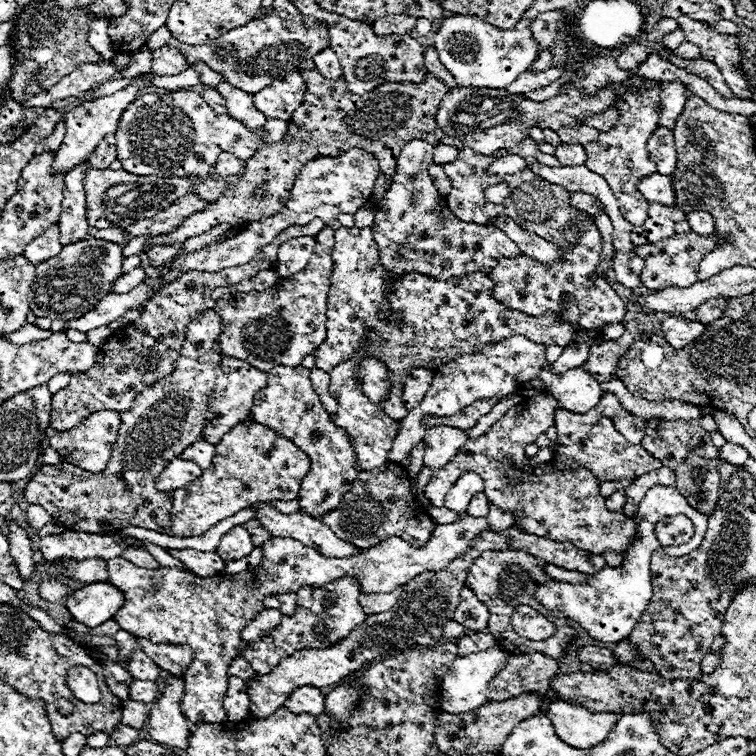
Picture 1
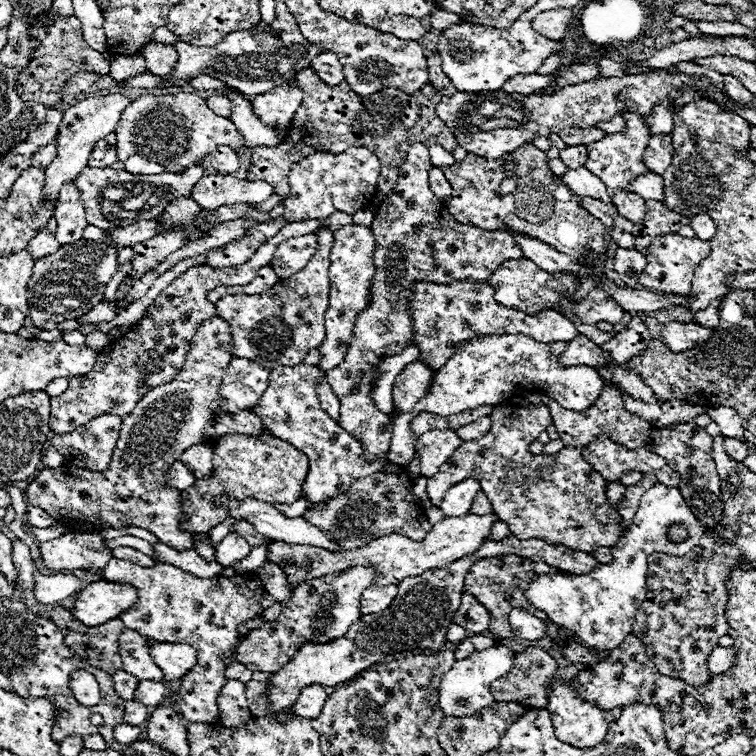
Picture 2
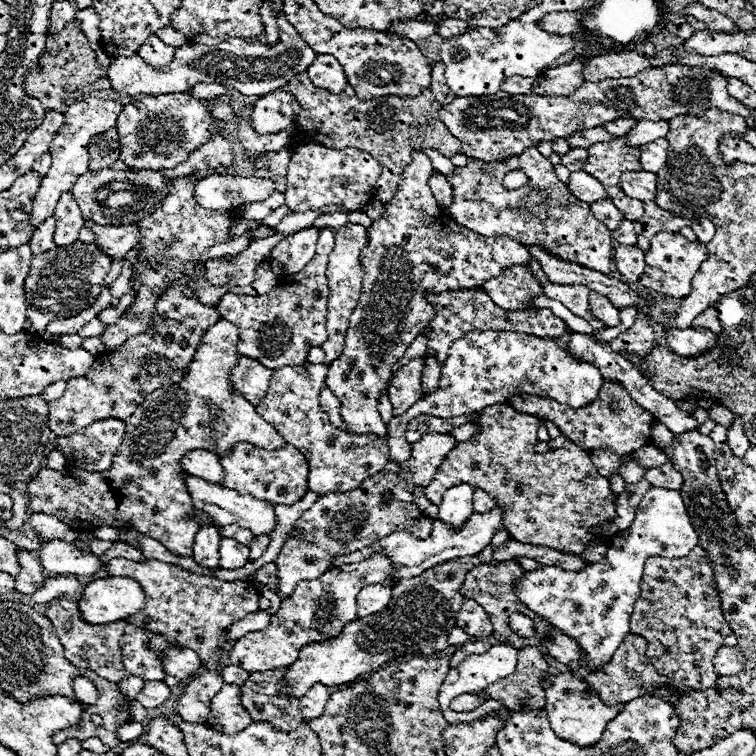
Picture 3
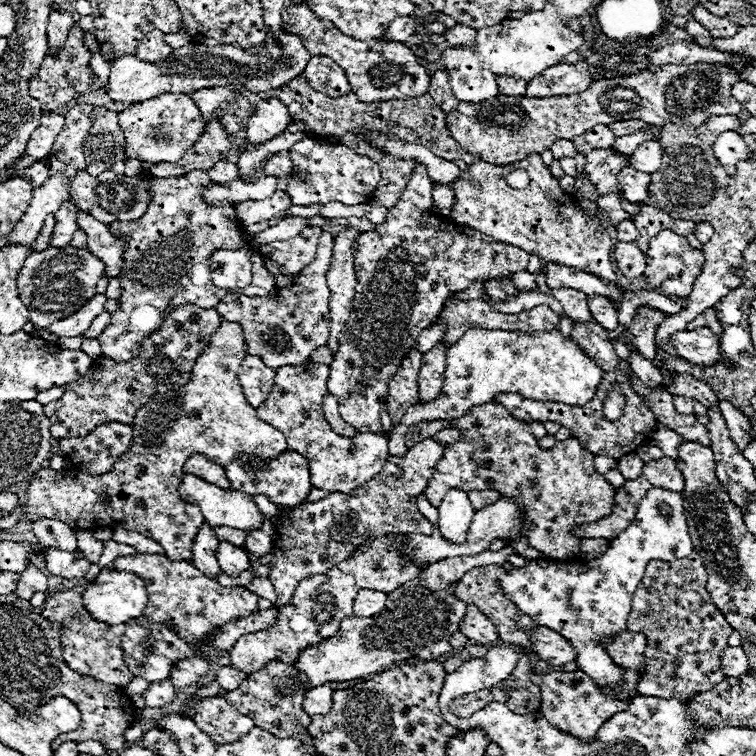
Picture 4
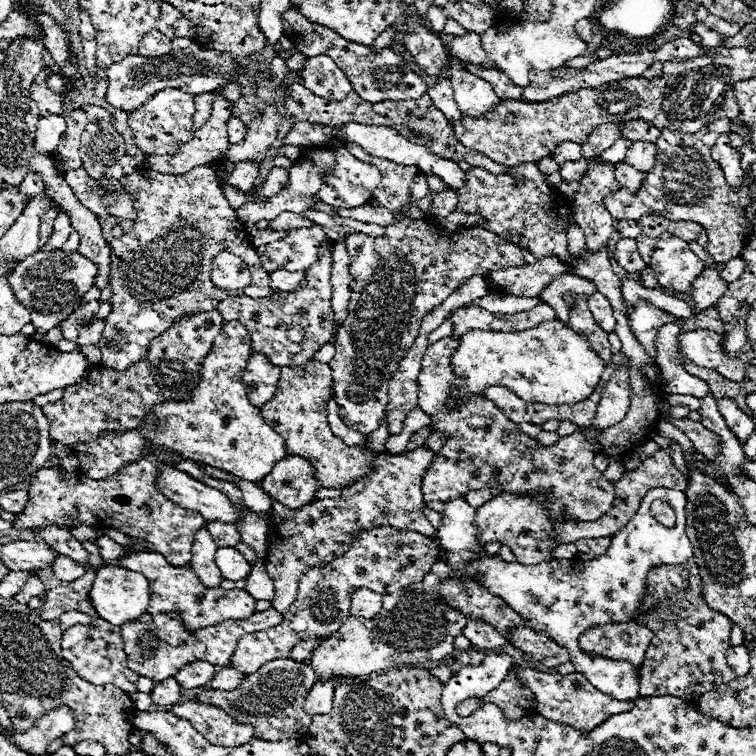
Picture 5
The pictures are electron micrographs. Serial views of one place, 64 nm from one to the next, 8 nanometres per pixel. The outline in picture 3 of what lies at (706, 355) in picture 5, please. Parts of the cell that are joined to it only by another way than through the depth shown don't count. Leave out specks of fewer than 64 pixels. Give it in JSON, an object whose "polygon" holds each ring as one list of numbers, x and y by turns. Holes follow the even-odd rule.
{"polygon":[[670,328,664,332,668,348,678,356,696,356,714,346,716,334,708,328]]}

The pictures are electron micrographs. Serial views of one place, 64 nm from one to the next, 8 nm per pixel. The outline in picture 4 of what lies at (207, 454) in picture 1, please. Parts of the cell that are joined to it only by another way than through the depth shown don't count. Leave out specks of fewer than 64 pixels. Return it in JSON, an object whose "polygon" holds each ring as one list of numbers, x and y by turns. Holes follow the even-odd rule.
{"polygon":[[194,454,194,456,190,456,190,458,186,460,184,472,186,472,186,474,200,476,200,478,206,480,206,482,218,484,220,488,232,490,230,484,228,484,228,478,224,476,224,468,222,468,220,464,216,464,216,462,212,462,212,460,208,460,208,458,198,456,198,454]]}

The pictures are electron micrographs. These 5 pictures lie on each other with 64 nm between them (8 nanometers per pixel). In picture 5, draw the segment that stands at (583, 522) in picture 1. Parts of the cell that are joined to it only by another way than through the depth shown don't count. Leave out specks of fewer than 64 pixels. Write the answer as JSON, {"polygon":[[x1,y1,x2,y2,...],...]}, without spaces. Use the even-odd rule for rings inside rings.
{"polygon":[[442,338,424,352,422,372,418,378,418,406,432,416,432,426,446,432,450,438,434,458,430,470,422,478,424,502,440,512,446,500,464,496,474,488,498,488,514,494,548,494,546,508,554,522,566,520,598,520,614,502,614,484,594,468,596,432,574,432,560,438,552,446,542,446,538,440,524,434,518,424,506,418,502,410,486,398,472,398,456,412,446,412,442,406,448,400,448,388,454,382,450,356,458,348,458,338],[574,542,558,544,558,546,552,550,552,556,554,556,554,558,560,558,560,560,570,560,570,558,576,556,576,544,574,544]]}

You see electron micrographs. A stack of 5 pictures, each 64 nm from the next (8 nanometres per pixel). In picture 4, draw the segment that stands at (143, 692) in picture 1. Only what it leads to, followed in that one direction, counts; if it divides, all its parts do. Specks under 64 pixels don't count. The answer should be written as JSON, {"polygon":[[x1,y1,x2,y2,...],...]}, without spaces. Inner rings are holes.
{"polygon":[[170,680,152,682,142,696,144,696,144,700,146,700,146,706,158,708,158,706,170,704,170,702,174,700,174,686,170,684]]}

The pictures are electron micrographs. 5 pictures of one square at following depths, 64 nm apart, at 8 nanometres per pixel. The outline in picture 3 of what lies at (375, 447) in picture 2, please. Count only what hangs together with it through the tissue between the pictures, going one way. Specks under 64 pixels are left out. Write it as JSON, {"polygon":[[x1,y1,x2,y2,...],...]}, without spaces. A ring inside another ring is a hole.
{"polygon":[[412,150,412,162,402,172,402,184,394,194,394,200,386,204,386,210,368,228,370,244,362,252,362,264,366,270,360,304,350,316,350,328,344,340,344,352,336,360,326,376,326,386,338,396,342,408,342,420,352,434,376,434,386,438,388,426,378,412,378,396,386,388,392,376,390,366,404,356,410,342,420,334,420,330,430,322,434,310,424,300,424,292,444,292,458,288,482,286,486,280,500,276,502,268,528,264,530,254,522,244,510,240,508,236,482,236,466,226,458,226,448,212,444,212,430,192,428,178,432,176,432,164,424,152]]}

